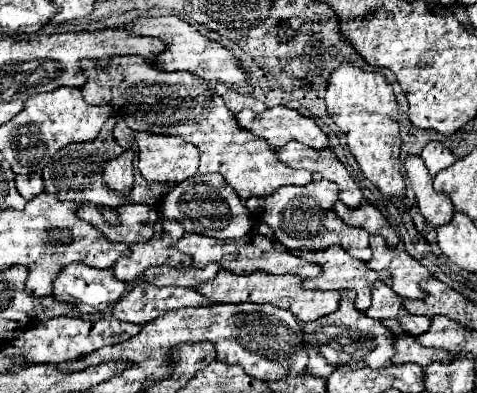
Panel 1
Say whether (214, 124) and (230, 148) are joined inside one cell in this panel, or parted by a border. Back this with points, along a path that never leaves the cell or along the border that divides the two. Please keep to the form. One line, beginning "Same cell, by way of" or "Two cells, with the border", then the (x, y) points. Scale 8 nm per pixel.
Same cell, by way of (229, 149)

